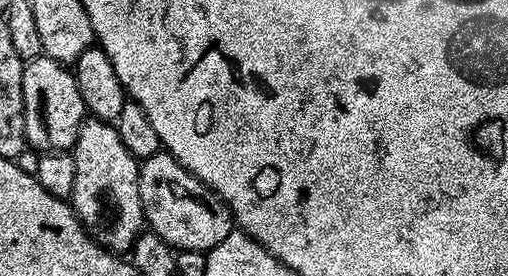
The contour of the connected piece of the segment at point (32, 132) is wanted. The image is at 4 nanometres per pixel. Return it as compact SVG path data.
M41 55L34 59L29 59L23 64L21 88L24 92L25 133L27 142L38 151L71 150L87 114L73 72L65 64L56 62L54 58Z

